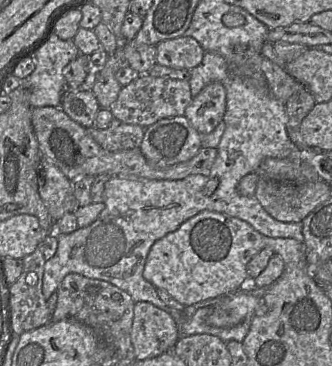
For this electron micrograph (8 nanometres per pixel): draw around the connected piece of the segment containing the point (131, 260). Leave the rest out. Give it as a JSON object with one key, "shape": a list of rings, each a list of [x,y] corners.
{"shape":[[[206,52],[200,65],[190,70],[190,90],[195,98],[204,87],[212,82],[220,82],[226,89],[226,111],[223,117],[225,131],[217,147],[217,157],[207,174],[194,174],[180,180],[151,180],[146,178],[110,177],[104,184],[104,210],[89,226],[78,228],[72,233],[56,233],[57,251],[44,265],[42,292],[47,300],[56,293],[62,280],[70,273],[87,278],[106,281],[127,292],[134,302],[148,302],[174,317],[180,326],[181,336],[205,334],[209,327],[199,326],[197,311],[189,318],[183,317],[180,310],[167,306],[158,296],[156,288],[143,277],[147,255],[152,245],[165,235],[177,230],[186,220],[202,211],[214,211],[238,218],[250,224],[259,233],[271,238],[293,238],[304,243],[301,222],[281,222],[270,216],[255,196],[247,197],[238,192],[240,180],[247,174],[257,172],[267,158],[293,156],[296,147],[287,132],[288,115],[282,102],[269,91],[264,80],[243,77],[235,73],[227,61],[219,54]]]}

